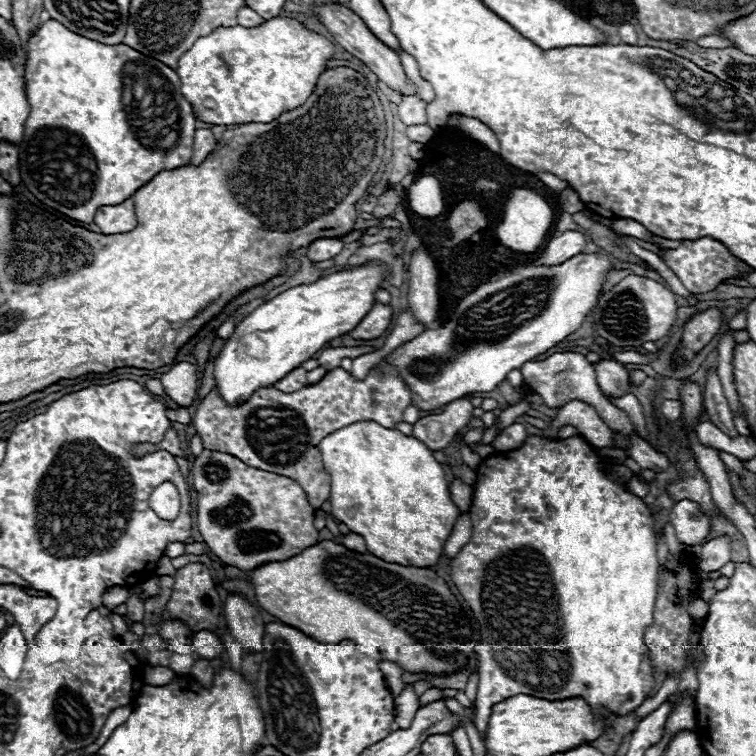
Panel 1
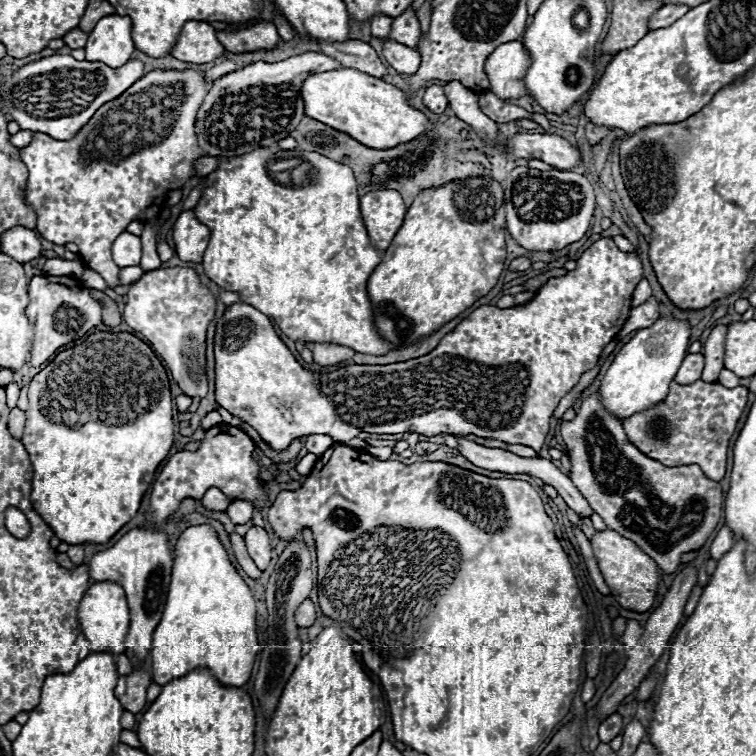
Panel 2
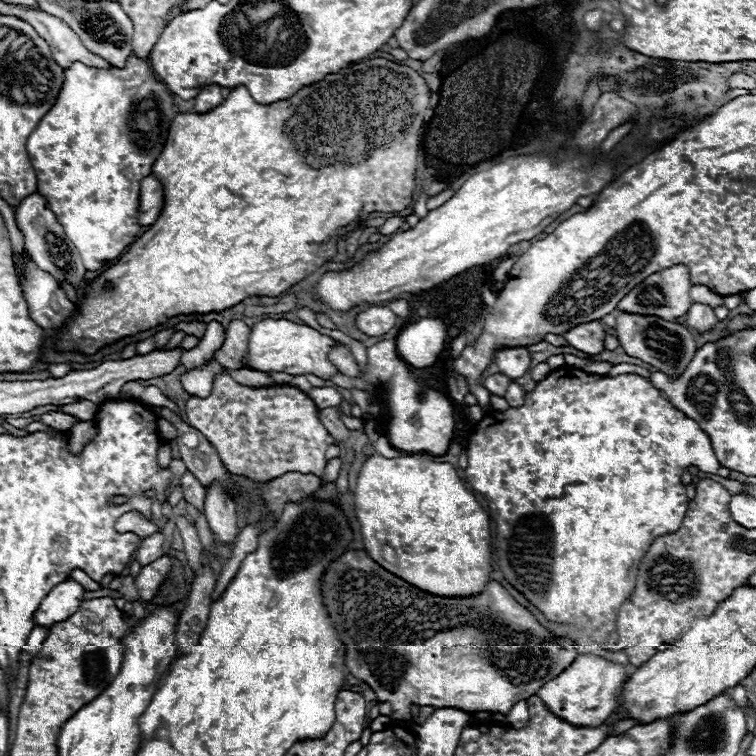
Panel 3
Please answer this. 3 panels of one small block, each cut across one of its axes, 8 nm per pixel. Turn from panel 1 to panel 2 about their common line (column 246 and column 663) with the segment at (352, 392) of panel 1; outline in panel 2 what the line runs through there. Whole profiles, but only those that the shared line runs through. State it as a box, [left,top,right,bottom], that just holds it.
[624,380,748,482]

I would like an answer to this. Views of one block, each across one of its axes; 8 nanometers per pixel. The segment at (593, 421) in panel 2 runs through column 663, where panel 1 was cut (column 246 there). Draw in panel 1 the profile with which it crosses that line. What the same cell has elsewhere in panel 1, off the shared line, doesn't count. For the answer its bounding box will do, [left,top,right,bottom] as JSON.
[192,450,320,570]

